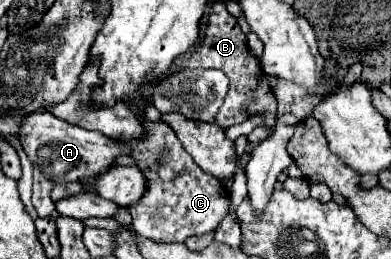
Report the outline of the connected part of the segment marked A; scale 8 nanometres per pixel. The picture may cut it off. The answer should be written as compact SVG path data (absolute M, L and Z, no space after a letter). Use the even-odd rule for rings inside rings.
M32 113L22 119L20 143L34 165L34 193L32 205L38 217L52 217L56 213L56 203L50 199L50 191L58 183L86 181L102 175L114 167L120 155L130 155L130 147L124 141L114 141L98 131L82 129L80 125L62 121L52 113Z

